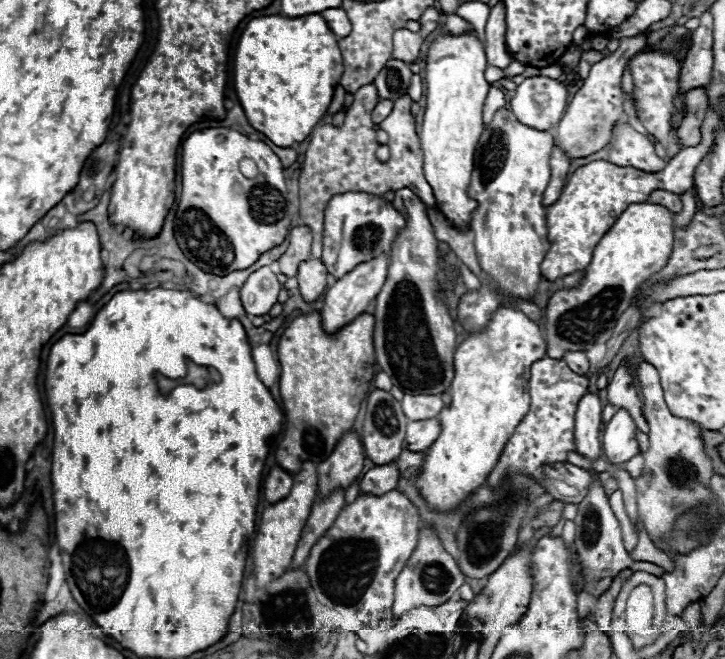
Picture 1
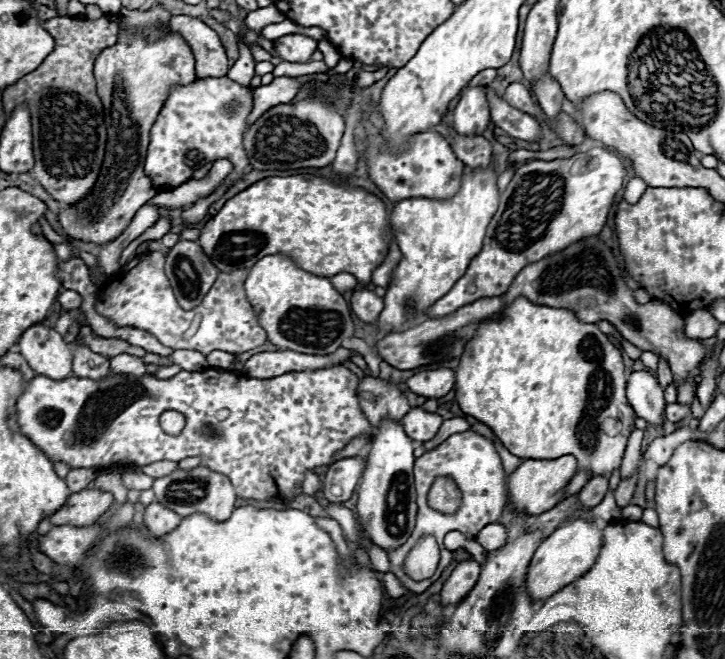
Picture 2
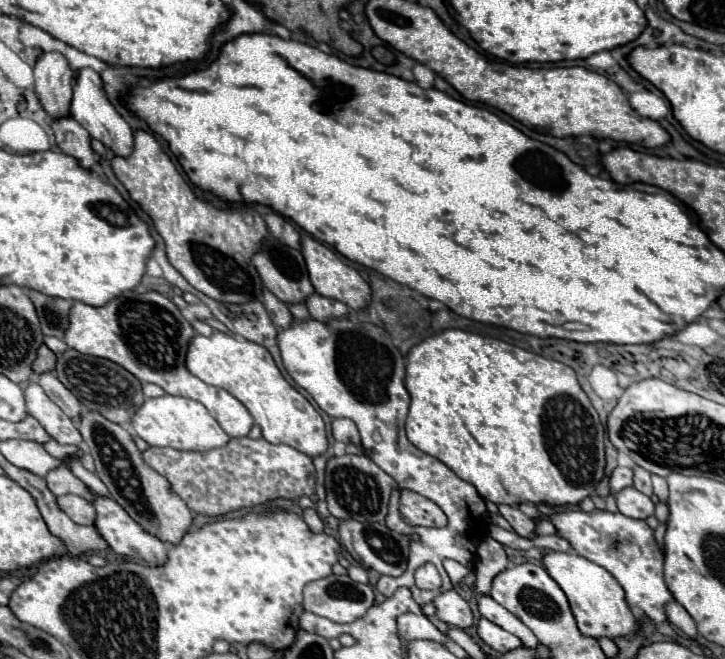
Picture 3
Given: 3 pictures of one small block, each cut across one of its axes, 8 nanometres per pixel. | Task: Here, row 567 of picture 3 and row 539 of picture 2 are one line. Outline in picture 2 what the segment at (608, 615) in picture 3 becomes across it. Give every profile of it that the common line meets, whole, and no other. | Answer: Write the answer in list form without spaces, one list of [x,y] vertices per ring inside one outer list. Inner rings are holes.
[[[572,520],[556,528],[548,538],[540,542],[530,560],[526,572],[526,592],[530,600],[544,600],[554,592],[558,592],[560,588],[574,582],[576,578],[580,578],[594,564],[600,546],[602,546],[602,528],[596,528],[594,522]]]

